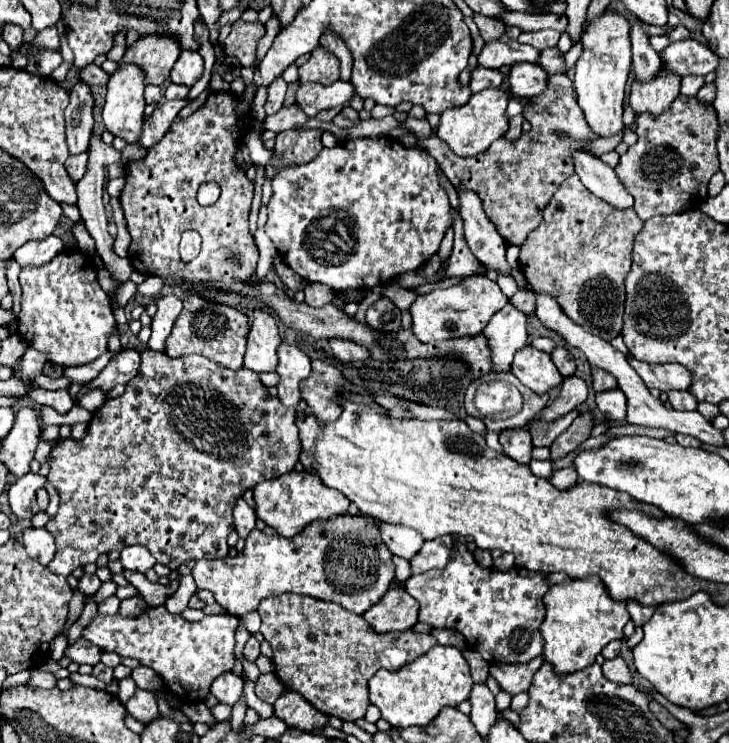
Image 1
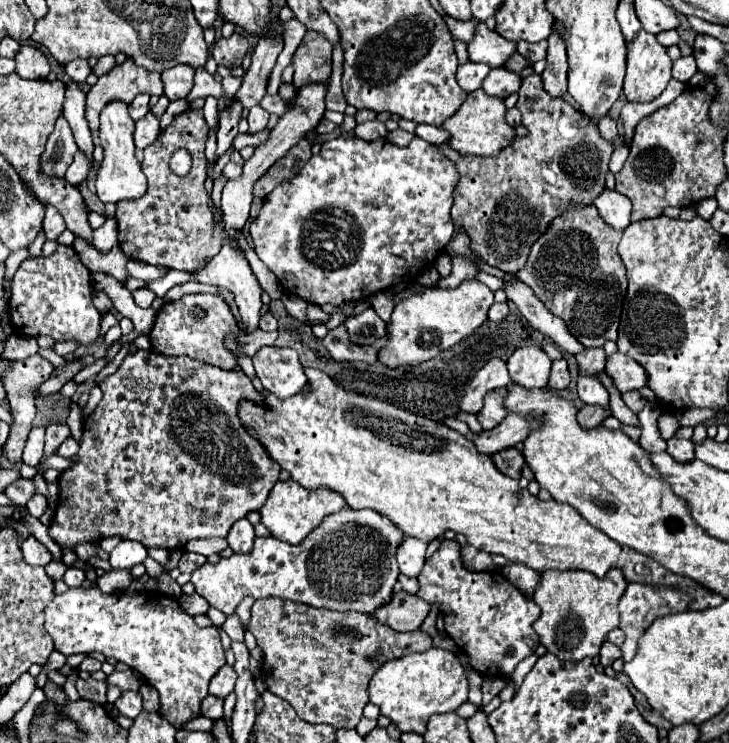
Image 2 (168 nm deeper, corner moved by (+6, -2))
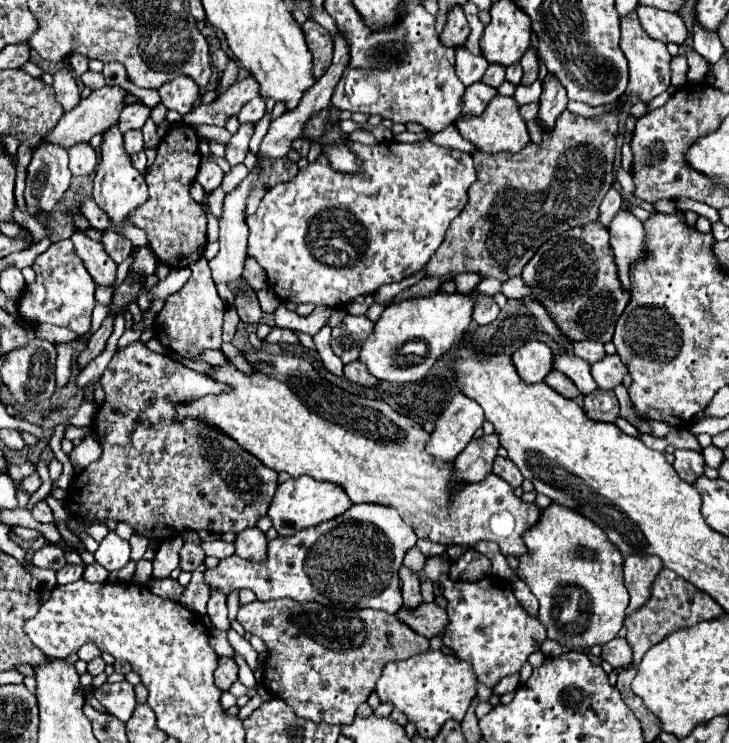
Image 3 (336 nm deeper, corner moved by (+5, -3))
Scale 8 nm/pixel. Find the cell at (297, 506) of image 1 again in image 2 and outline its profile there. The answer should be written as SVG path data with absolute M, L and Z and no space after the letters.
M289 479L289 481L279 481L271 489L271 493L269 493L265 505L259 509L259 513L261 513L261 523L271 531L273 537L283 539L285 543L297 545L323 521L323 517L343 509L345 505L347 505L345 499L341 499L341 495L337 495L335 491L329 491L329 487L319 487L315 491L307 491L305 487L301 487L299 483Z

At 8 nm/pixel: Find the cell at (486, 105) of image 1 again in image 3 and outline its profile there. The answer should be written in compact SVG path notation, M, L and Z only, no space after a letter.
M494 96L494 100L490 100L490 104L480 116L462 116L456 120L454 126L466 140L470 140L476 146L476 150L486 154L494 154L502 150L520 152L530 142L526 124L518 112L518 104L514 102L514 98L508 98L508 96Z

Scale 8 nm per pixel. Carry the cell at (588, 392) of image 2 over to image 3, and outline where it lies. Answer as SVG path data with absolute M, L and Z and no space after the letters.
M558 354L558 356L554 356L554 368L564 372L584 396L598 390L598 384L594 382L594 378L590 374L590 364L586 364L582 358Z

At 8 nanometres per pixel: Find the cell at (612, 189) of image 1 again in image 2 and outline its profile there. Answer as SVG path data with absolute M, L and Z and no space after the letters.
M605 189L595 199L595 207L599 209L599 215L605 219L605 223L609 223L613 229L625 231L625 227L629 227L629 223L631 223L631 203L625 195Z

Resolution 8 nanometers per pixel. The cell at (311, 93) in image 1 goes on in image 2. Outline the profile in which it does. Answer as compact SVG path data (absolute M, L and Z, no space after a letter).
M265 95L263 99L261 99L261 103L259 103L261 107L265 107L265 111L269 111L269 113L275 113L275 115L283 115L291 105L293 105L293 101L291 103L285 103L279 95Z

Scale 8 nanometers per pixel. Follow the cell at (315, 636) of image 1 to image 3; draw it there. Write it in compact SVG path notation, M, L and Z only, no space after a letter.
M254 600L246 606L240 606L238 610L238 622L242 628L258 638L264 640L268 648L268 656L264 662L264 688L284 700L300 718L312 720L312 722L324 722L324 724L336 724L336 726L348 726L356 718L356 710L360 704L364 704L374 692L376 680L382 674L382 668L388 662L406 660L414 654L426 652L428 638L416 634L406 624L402 624L398 618L378 612L378 610L342 610L342 608L330 608L320 606L314 602L298 604L292 600L272 600L272 602L260 602Z

